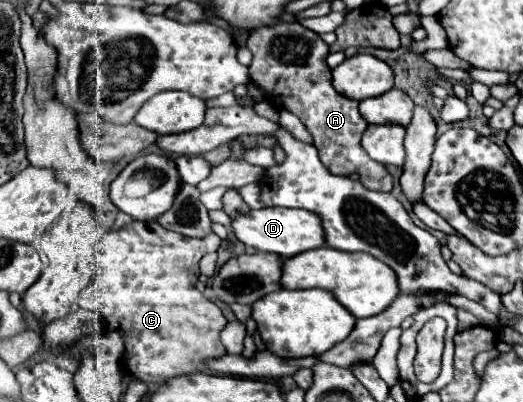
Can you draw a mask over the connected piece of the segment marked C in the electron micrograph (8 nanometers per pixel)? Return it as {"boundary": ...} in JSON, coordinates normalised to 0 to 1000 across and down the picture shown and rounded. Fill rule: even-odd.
{"boundary":[[[252,550],[226,575],[199,580],[184,604],[184,679],[176,704],[157,729],[157,764],[172,774],[191,774],[203,764],[222,764],[233,774],[229,818],[237,828],[237,913],[249,933],[279,953],[314,953],[337,933],[382,923],[382,888],[421,888],[432,878],[421,858],[421,818],[428,818],[432,794],[424,774],[398,749],[379,719],[375,699],[382,689],[382,644],[394,629],[413,624],[421,609],[417,585],[398,585],[390,595],[359,595],[314,570],[302,550]]]}

